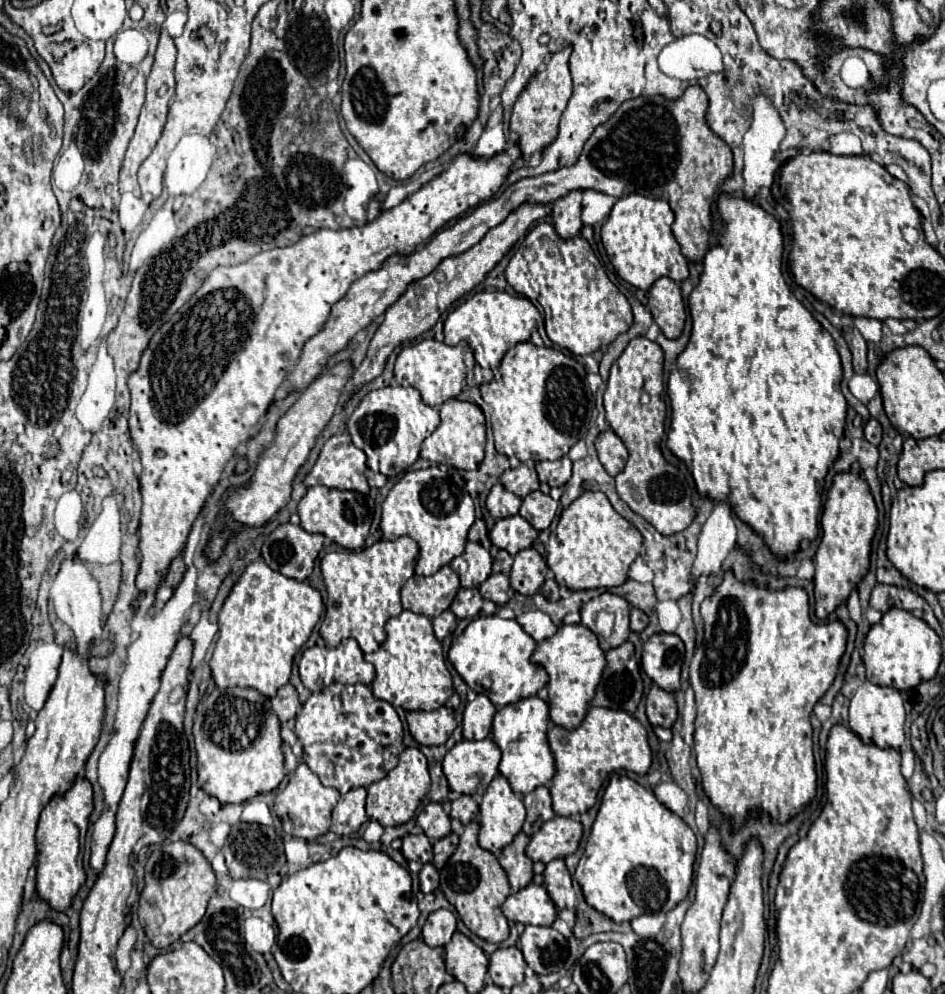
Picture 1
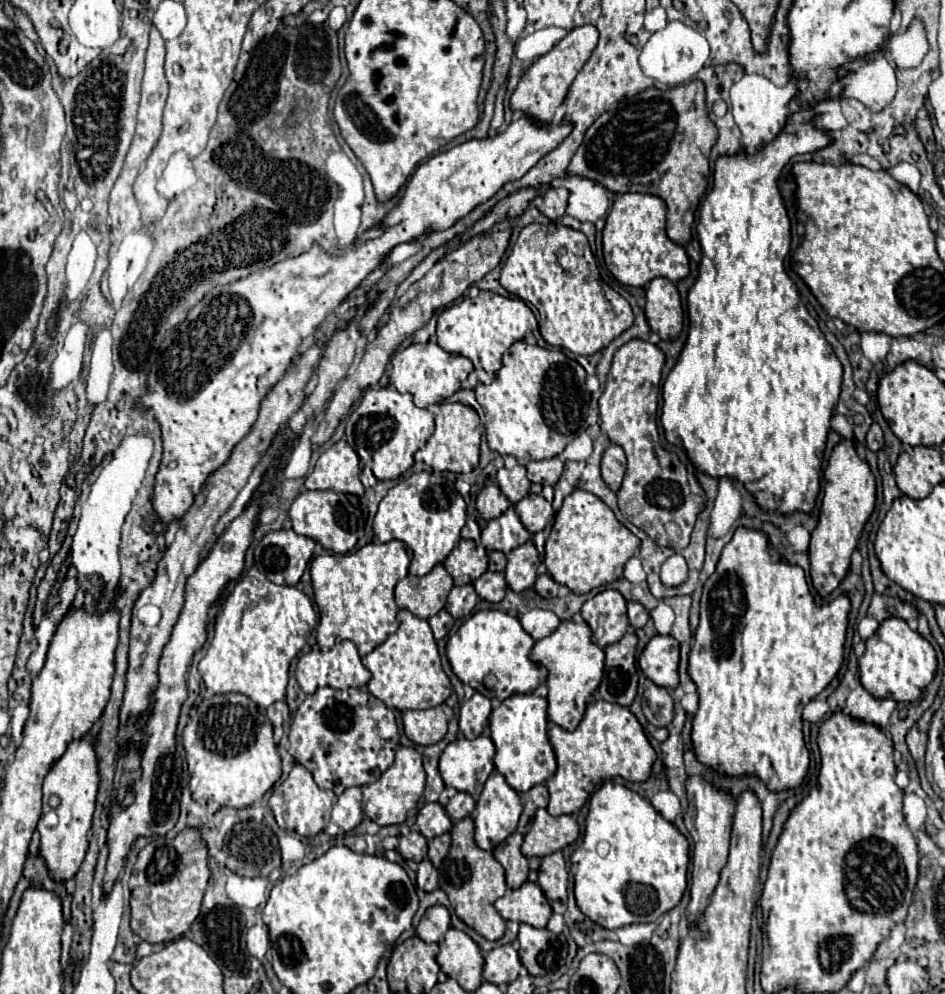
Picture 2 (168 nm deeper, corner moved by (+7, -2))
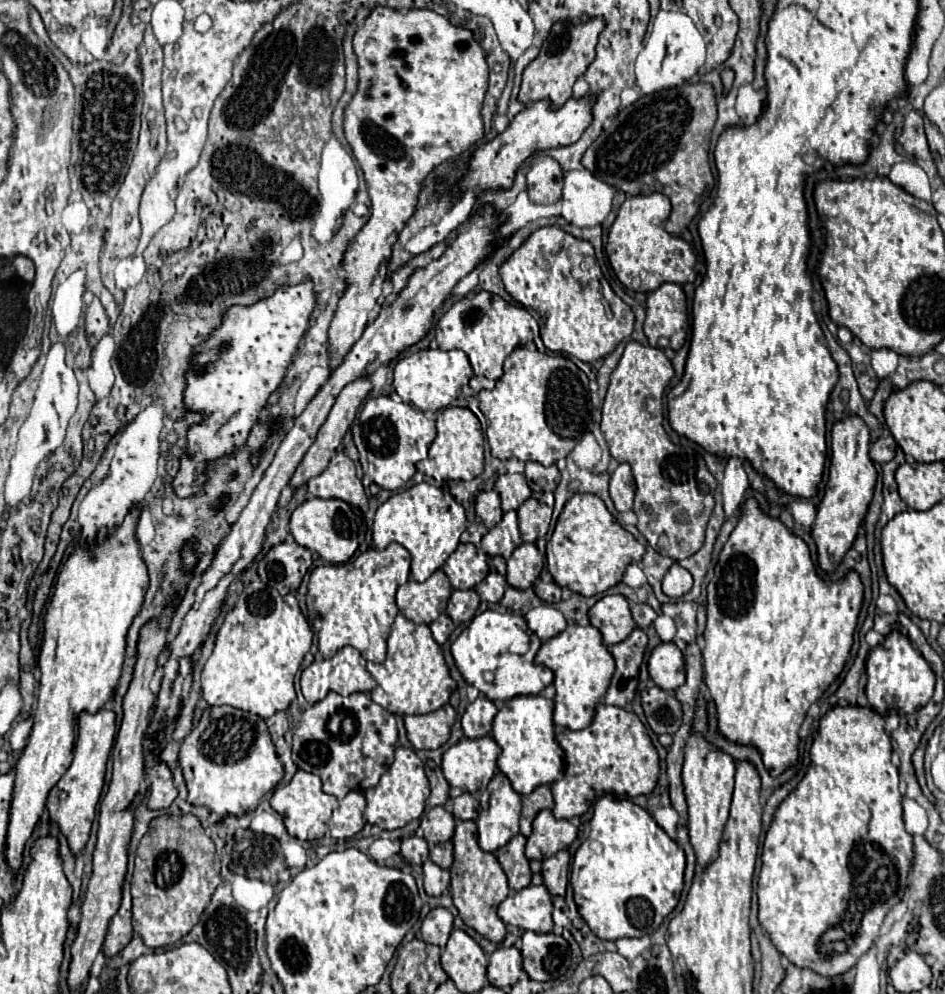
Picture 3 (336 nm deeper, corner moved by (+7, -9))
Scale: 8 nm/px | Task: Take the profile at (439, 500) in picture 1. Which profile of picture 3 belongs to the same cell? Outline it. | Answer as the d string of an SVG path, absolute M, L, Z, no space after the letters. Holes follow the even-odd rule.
M422 482L400 494L390 496L376 510L372 526L372 547L384 550L386 544L390 542L402 544L412 556L410 576L416 582L424 582L438 568L442 568L446 558L456 550L460 542L458 538L464 530L466 530L466 514L464 508L452 498L452 494Z

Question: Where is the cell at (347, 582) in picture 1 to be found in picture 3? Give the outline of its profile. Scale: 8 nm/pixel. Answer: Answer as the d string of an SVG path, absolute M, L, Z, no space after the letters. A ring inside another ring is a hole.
M392 542L386 550L366 550L358 558L346 562L346 564L328 564L318 566L308 582L308 594L306 594L306 608L308 608L308 620L312 624L312 630L318 636L318 648L324 658L332 658L340 648L354 646L362 658L372 662L382 662L386 658L386 640L390 636L392 622L398 614L396 606L396 590L402 586L410 576L410 554L404 546Z

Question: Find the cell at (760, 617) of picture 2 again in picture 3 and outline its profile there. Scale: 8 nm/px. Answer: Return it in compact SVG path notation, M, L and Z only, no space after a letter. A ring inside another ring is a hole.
M748 498L740 520L724 544L714 578L708 584L708 624L704 632L706 686L716 704L718 730L732 742L760 748L764 766L778 778L798 758L798 732L810 704L844 670L854 644L854 630L864 600L864 584L858 572L830 582L818 576L808 544L788 530L778 518L762 512L758 500Z

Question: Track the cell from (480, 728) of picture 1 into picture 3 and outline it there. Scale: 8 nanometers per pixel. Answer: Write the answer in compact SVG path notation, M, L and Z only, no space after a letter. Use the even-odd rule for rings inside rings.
M478 696L472 704L468 704L462 716L462 730L468 738L482 738L492 732L492 720L498 708L486 696Z

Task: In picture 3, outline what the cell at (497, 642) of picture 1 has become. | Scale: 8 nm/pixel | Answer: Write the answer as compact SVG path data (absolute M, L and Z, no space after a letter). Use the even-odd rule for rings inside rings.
M486 610L476 614L466 630L452 642L452 656L464 680L476 686L490 700L510 700L524 694L540 694L552 680L554 672L534 664L540 638L528 628L524 616L510 612Z

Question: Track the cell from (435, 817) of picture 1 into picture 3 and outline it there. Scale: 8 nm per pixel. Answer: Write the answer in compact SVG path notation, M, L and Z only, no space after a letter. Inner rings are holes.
M434 806L420 818L420 830L428 844L440 844L454 836L454 816L442 806Z

